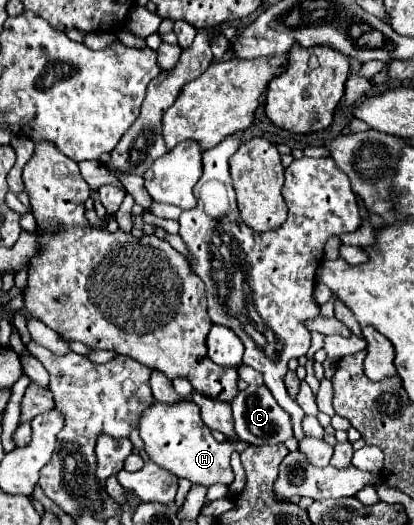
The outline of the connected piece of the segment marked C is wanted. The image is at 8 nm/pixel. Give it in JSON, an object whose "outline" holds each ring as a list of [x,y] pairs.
{"outline":[[[249,385],[245,391],[239,391],[239,395],[231,401],[231,405],[233,405],[235,433],[239,441],[247,441],[251,445],[275,445],[293,437],[289,415],[279,407],[279,403],[271,397],[271,391],[265,385],[261,387]]]}

